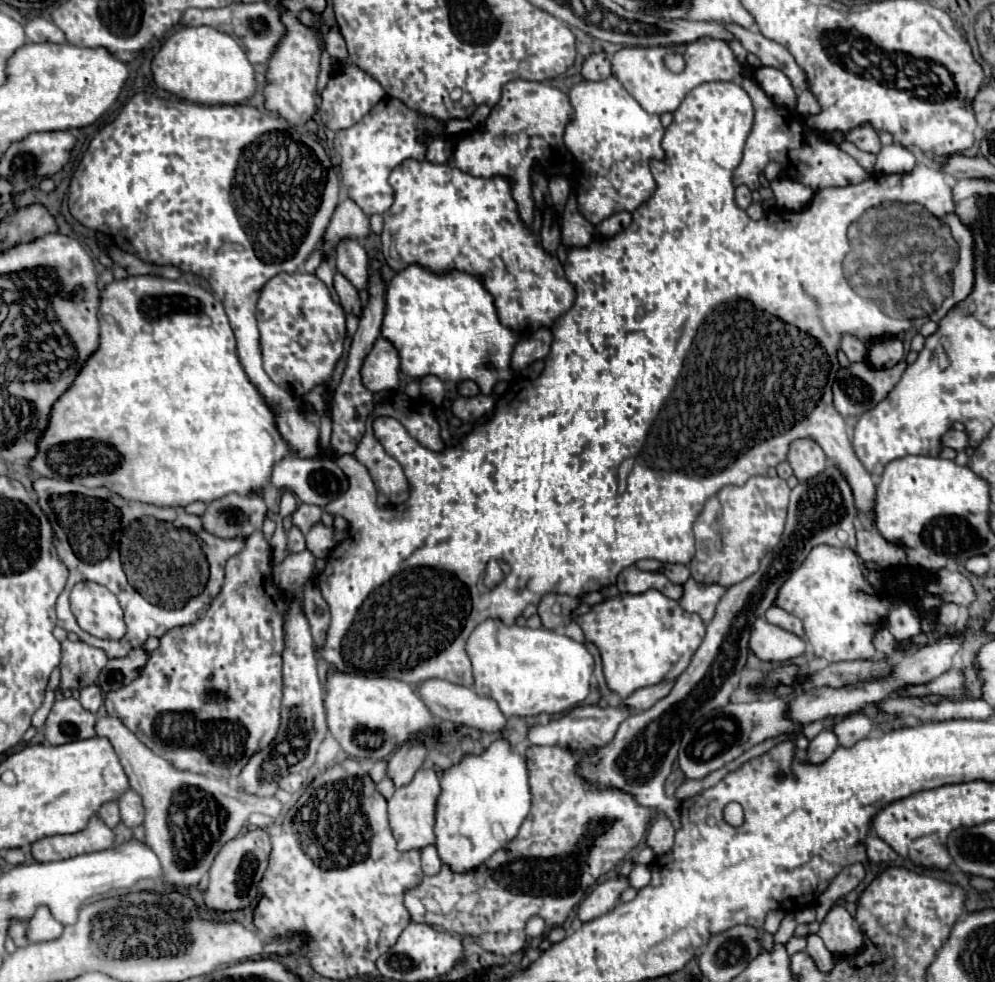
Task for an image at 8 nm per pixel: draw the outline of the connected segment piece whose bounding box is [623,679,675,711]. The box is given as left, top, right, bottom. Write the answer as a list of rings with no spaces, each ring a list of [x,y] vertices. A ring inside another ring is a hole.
[[[665,679],[665,681],[657,683],[657,685],[639,689],[639,691],[633,693],[631,697],[627,697],[623,703],[629,705],[631,709],[635,709],[635,711],[645,711],[645,709],[649,709],[655,701],[667,697],[669,691],[673,689],[673,685],[675,685],[675,679],[673,679],[673,681],[667,681],[667,679]]]

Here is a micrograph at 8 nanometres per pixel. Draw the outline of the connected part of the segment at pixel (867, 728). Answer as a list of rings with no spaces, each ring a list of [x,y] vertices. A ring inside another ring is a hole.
[[[859,711],[859,713],[851,713],[851,715],[843,717],[843,721],[835,723],[831,731],[837,735],[839,745],[849,747],[849,745],[855,745],[857,741],[869,737],[871,729],[873,729],[871,719]]]

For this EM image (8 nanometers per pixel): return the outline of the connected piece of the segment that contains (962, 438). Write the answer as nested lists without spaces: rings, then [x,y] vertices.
[[[949,429],[949,433],[943,437],[943,445],[945,447],[953,447],[957,451],[965,449],[969,443],[969,437],[967,437],[967,431],[955,431],[955,429]]]

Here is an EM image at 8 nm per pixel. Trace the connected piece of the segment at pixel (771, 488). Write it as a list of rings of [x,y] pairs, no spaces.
[[[753,475],[743,487],[727,485],[709,497],[701,515],[693,523],[697,553],[689,571],[699,583],[717,583],[731,587],[759,569],[763,551],[769,551],[781,539],[789,505],[789,487],[781,477]]]

